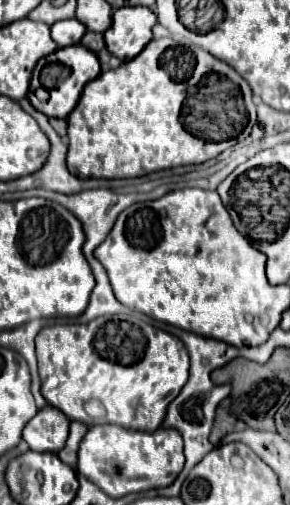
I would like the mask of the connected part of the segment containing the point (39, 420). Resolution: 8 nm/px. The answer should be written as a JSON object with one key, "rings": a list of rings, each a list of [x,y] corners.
{"rings":[[[41,408],[25,426],[23,440],[37,452],[59,452],[65,446],[69,434],[69,418],[53,408]]]}

